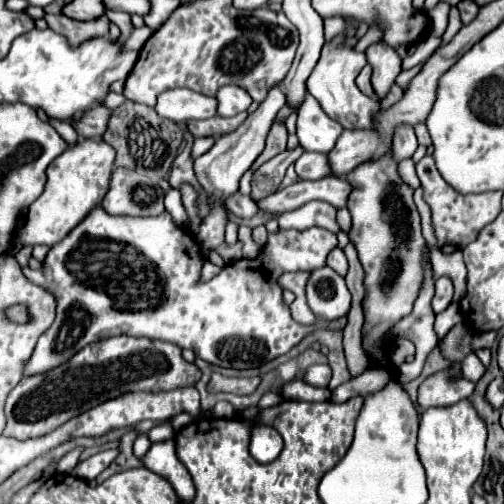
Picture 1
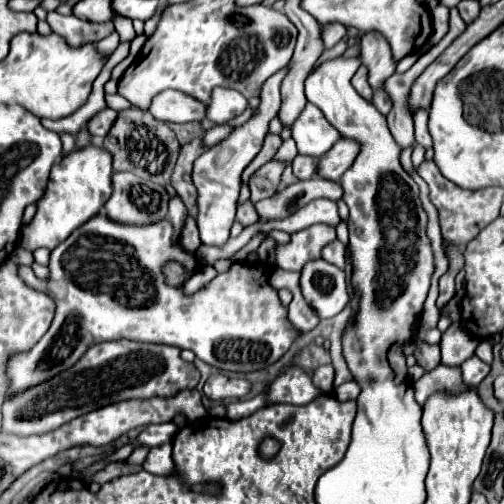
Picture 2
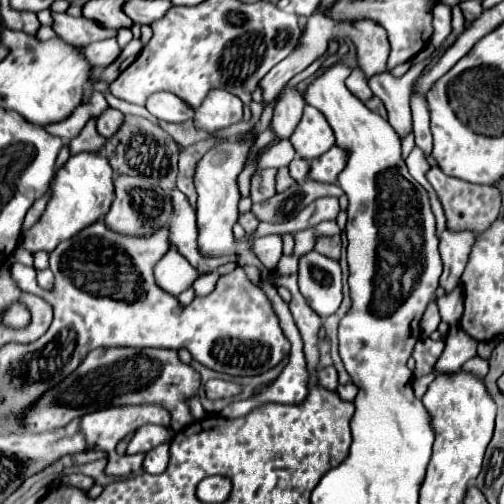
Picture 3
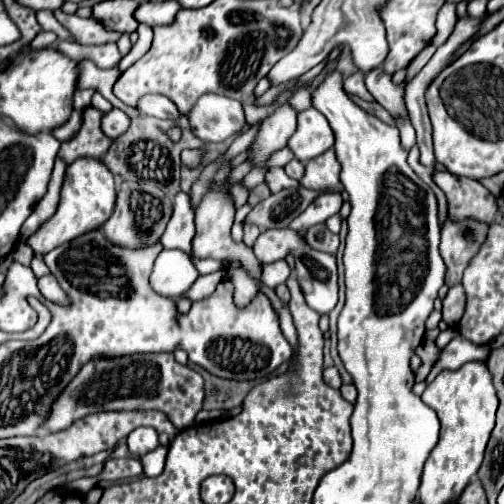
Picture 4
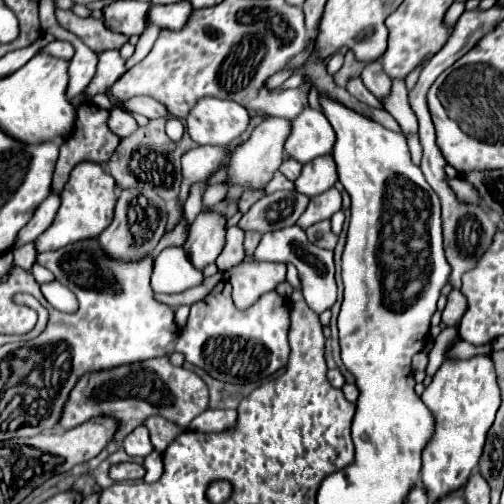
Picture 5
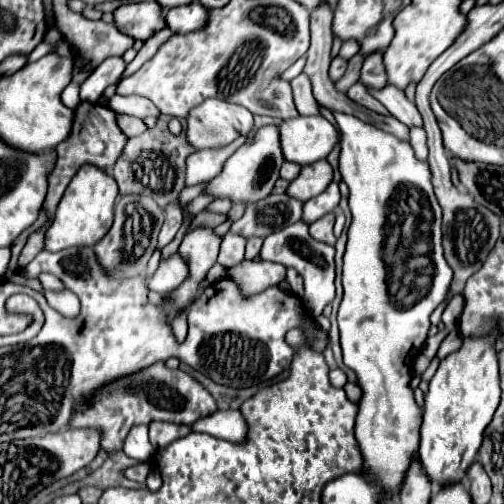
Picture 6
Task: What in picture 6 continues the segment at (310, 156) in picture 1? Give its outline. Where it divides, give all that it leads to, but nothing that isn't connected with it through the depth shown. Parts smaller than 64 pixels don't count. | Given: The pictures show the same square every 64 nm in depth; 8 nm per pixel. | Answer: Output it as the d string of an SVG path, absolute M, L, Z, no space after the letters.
M284 162L284 164L282 164L282 168L280 168L280 178L284 178L284 180L292 182L292 180L300 174L300 168L302 168L302 166L298 166L298 164Z

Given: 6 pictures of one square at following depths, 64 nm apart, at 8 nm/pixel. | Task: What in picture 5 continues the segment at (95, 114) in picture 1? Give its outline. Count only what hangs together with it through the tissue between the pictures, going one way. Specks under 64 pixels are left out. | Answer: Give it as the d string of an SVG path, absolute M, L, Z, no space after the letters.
M112 108L112 110L110 110L108 126L110 126L110 130L112 130L114 134L118 134L120 138L130 136L130 134L136 132L136 128L138 128L136 120L134 120L128 112L124 112L124 110L120 110L120 108Z

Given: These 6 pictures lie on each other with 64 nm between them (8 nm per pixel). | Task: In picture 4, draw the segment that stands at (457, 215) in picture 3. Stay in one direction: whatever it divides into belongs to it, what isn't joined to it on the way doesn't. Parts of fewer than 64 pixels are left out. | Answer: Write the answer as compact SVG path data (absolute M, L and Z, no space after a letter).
M436 172L434 182L448 198L448 212L454 218L478 218L482 222L492 222L496 214L494 196L476 180L452 176L450 172Z

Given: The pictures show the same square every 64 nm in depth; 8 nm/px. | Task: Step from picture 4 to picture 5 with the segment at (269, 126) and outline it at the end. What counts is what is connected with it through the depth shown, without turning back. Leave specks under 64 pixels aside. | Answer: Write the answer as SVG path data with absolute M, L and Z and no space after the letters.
M268 118L264 122L260 122L252 136L236 146L230 162L228 162L228 178L226 178L226 184L228 186L242 186L244 190L248 192L256 192L256 190L264 190L266 184L274 178L276 170L280 168L282 164L282 158L284 158L284 142L286 142L286 136L290 132L290 122L284 120L284 118Z

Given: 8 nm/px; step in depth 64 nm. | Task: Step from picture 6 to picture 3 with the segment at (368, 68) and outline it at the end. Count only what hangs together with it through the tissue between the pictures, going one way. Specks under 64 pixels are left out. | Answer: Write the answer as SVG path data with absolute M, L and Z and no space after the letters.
M428 60L411 66L408 72L400 78L392 76L390 72L382 72L382 74L368 78L368 86L370 86L372 94L378 96L382 100L382 104L386 106L388 122L392 124L392 128L398 132L400 138L404 138L412 130L410 104L408 104L410 88L426 64L428 64Z

